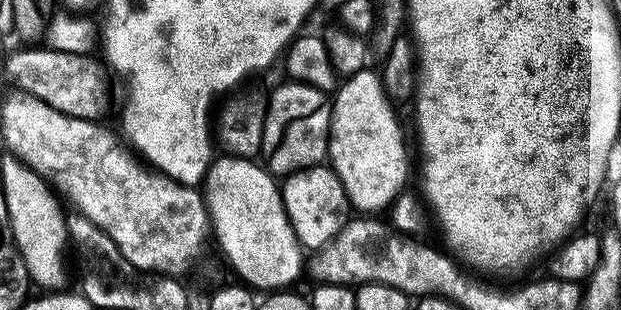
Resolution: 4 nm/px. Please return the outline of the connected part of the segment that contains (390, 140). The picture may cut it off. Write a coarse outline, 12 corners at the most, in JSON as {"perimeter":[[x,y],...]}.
{"perimeter":[[381,76],[337,86],[327,162],[357,212],[407,188],[408,147]]}

